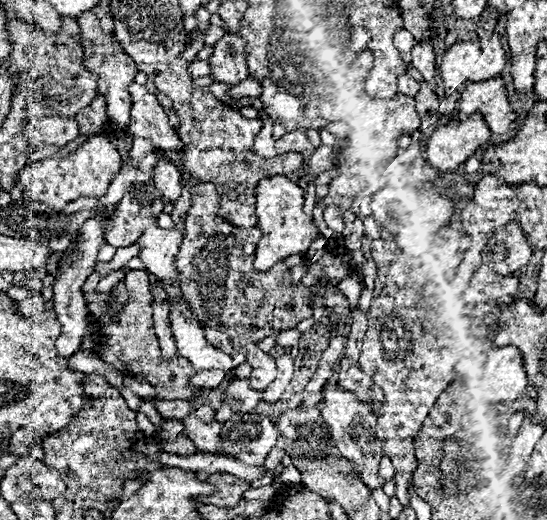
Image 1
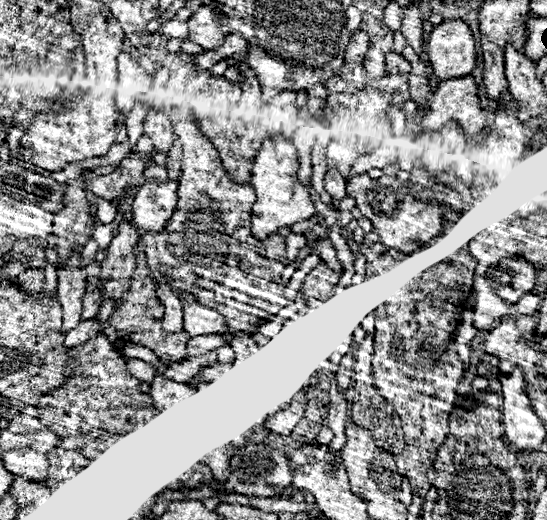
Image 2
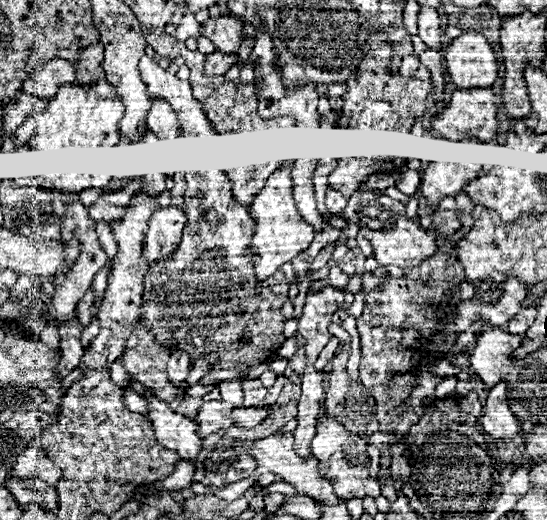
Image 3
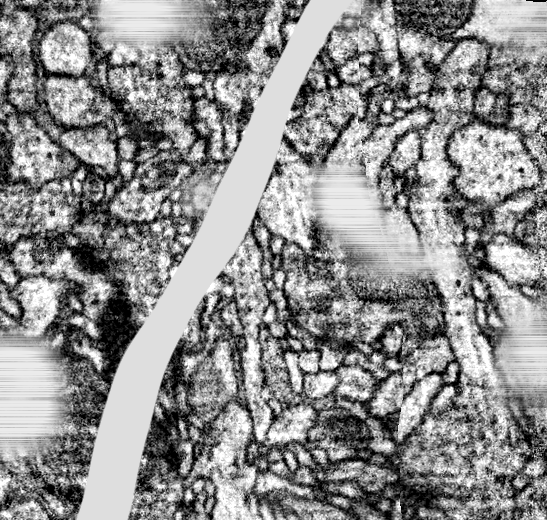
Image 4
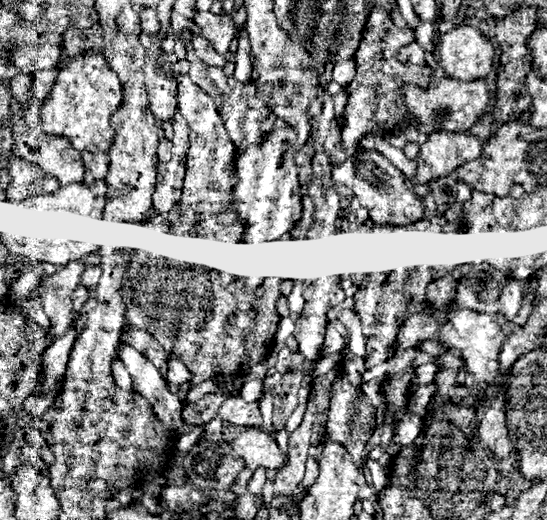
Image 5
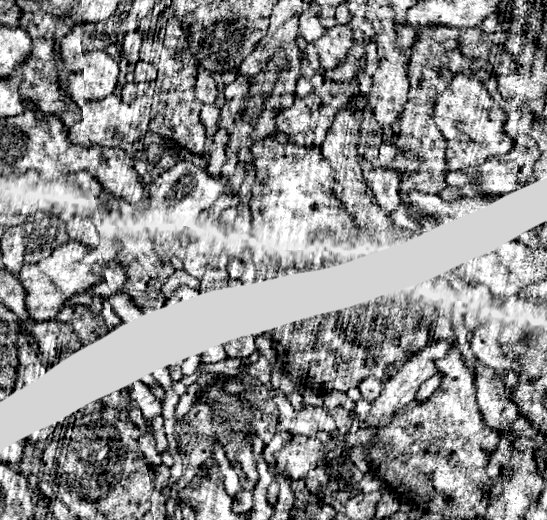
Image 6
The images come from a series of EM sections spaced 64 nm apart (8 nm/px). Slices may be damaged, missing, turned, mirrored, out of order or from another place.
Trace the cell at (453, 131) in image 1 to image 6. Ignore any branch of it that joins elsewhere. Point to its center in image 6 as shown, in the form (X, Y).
(111, 168)

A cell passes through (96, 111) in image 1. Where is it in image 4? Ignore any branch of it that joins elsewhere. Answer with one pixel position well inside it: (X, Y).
(491, 108)

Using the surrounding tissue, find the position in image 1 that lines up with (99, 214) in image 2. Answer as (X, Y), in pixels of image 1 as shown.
(100, 249)

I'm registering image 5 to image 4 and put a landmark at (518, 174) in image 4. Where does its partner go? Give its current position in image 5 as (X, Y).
(56, 121)

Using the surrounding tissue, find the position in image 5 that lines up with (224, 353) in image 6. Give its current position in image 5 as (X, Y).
(324, 336)

